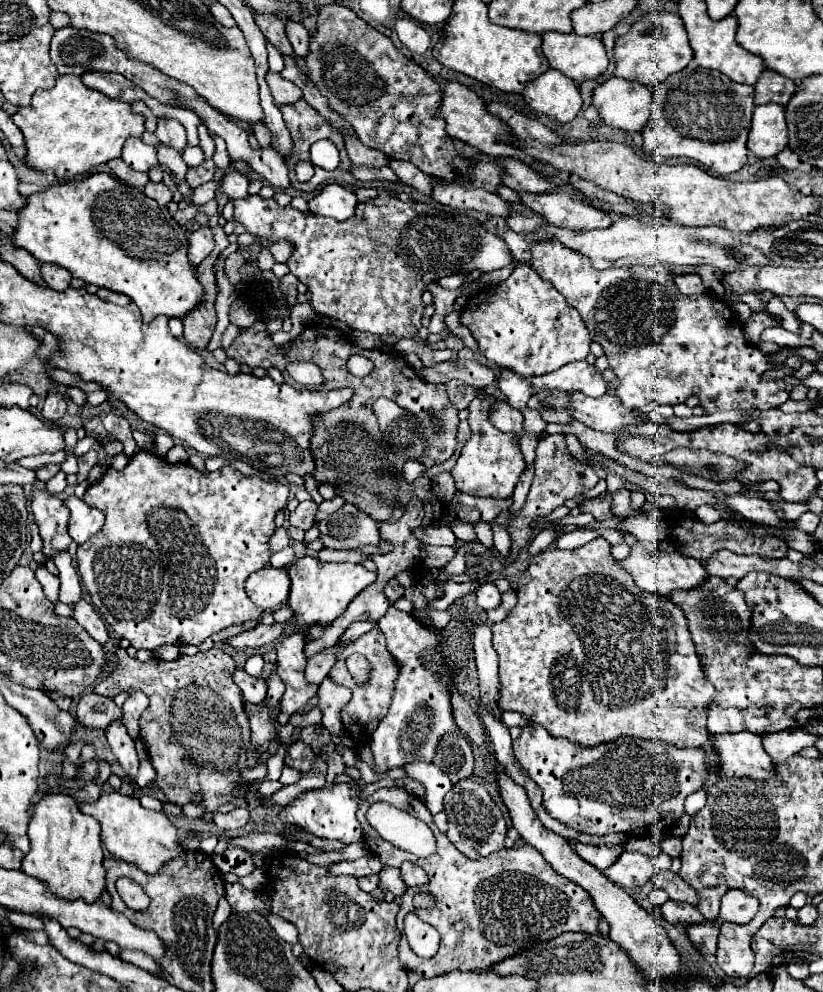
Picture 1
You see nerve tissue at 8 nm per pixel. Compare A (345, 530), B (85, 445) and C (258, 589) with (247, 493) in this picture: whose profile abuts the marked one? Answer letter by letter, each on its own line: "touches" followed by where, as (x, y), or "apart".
A: apart
B: apart
C: touches (248, 595)

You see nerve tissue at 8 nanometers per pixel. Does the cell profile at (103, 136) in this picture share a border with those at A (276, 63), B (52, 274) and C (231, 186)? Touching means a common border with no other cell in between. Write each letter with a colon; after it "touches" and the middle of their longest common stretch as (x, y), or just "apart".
A: apart
B: apart
C: apart

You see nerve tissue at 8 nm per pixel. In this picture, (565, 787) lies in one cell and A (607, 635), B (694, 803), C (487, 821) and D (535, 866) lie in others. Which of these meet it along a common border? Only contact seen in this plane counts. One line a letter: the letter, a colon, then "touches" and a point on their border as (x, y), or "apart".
A: touches (611, 740)
B: touches (686, 797)
C: apart
D: apart

